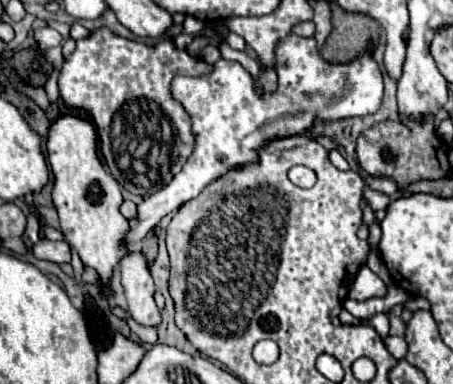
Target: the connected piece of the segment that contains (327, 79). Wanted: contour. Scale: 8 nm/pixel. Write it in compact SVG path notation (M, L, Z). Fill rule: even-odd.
M290 33L290 35L286 35L284 39L278 41L278 45L274 49L274 59L276 59L274 69L276 69L276 75L278 75L278 83L276 83L274 93L264 91L240 63L226 61L226 59L216 61L212 65L212 71L206 73L206 75L200 75L200 77L176 75L172 79L172 85L170 85L172 97L178 103L182 103L182 107L186 109L186 113L190 115L190 121L192 121L194 151L192 151L190 159L184 163L182 171L178 175L174 175L174 179L166 187L162 187L154 195L146 197L138 205L138 213L140 213L138 219L130 219L130 233L128 233L128 243L130 245L138 247L138 243L146 237L146 233L152 231L164 215L168 215L170 211L182 207L186 201L198 197L200 191L208 183L212 183L214 179L220 179L222 175L226 175L232 169L258 163L260 151L270 141L292 137L292 135L302 135L304 131L312 129L316 119L334 121L334 119L346 119L346 117L364 117L364 115L372 115L382 105L384 81L382 81L380 65L376 63L372 51L364 51L360 57L352 59L350 63L334 65L334 63L328 63L328 61L322 59L314 37L300 37L296 33Z

